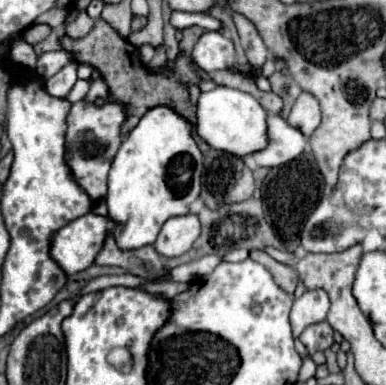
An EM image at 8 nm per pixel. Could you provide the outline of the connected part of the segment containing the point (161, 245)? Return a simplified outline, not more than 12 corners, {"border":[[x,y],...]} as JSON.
{"border":[[194,214],[170,218],[154,248],[164,258],[182,256],[200,236]]}

